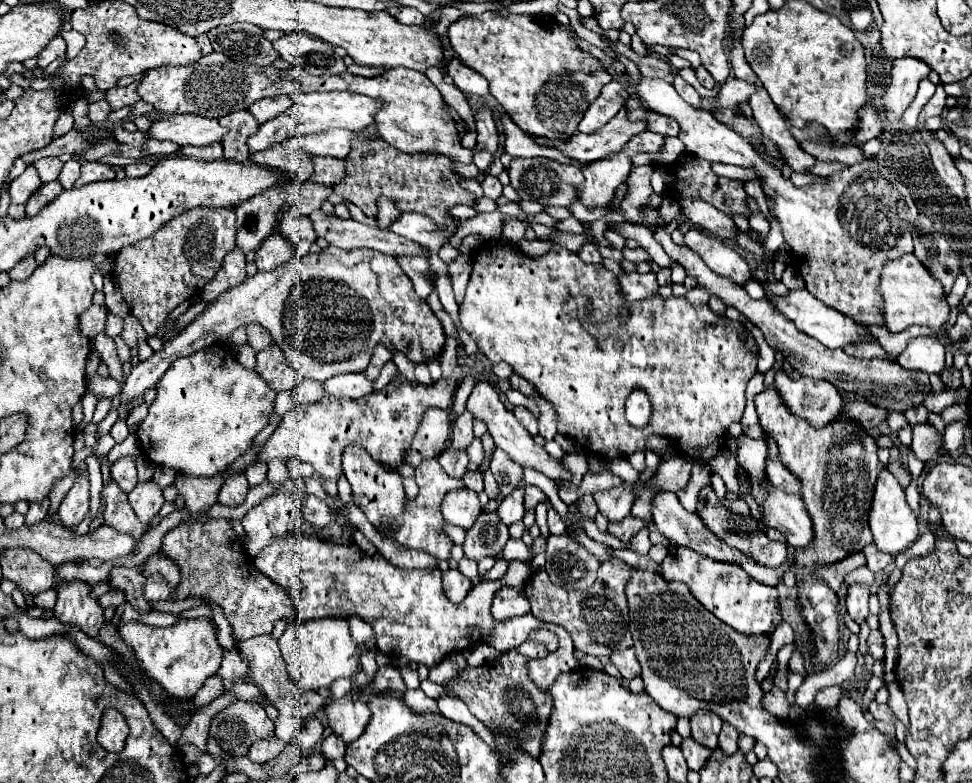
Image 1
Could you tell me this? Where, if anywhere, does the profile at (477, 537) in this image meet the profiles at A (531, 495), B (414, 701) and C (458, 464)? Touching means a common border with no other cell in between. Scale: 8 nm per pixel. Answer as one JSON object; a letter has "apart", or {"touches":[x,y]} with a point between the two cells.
{"A":"apart","B":"apart","C":"apart"}

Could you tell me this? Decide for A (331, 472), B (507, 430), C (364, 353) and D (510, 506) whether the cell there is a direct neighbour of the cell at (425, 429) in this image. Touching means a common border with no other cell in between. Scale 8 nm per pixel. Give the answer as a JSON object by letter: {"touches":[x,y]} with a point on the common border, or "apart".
{"A":{"touches":[417,427]},"B":"apart","C":"apart","D":"apart"}

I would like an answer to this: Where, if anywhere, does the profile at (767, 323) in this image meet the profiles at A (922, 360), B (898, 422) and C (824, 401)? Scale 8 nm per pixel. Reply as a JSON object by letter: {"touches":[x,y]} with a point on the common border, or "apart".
{"A":{"touches":[910,368]},"B":{"touches":[897,411]},"C":{"touches":[827,380]}}

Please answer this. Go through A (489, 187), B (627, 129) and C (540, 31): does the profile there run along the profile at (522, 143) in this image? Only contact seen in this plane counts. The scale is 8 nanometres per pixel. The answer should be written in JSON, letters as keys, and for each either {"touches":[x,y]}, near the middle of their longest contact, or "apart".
{"A":"apart","B":{"touches":[553,148]},"C":{"touches":[517,125]}}

